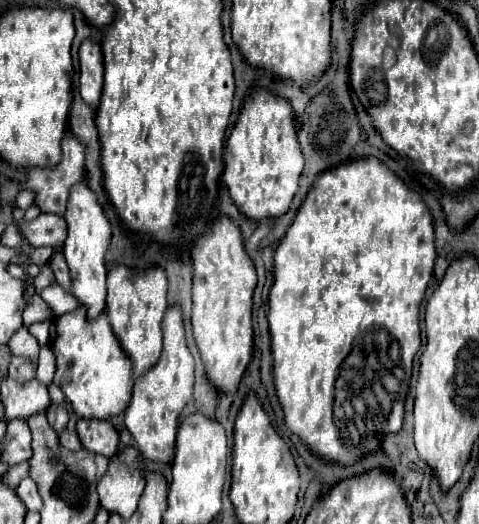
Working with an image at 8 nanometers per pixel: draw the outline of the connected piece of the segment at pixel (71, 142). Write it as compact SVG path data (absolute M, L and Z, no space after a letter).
M71 134L65 136L61 150L63 160L57 168L33 168L27 176L27 188L35 194L35 206L39 206L41 212L51 212L57 216L65 214L71 186L81 182L85 176L83 148L79 140Z

